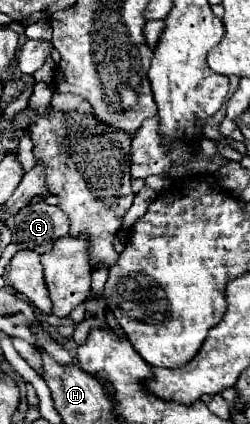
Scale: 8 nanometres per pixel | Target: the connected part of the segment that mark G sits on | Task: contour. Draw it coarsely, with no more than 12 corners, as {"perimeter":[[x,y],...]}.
{"perimeter":[[44,200],[16,214],[22,248],[46,254],[68,218]]}

